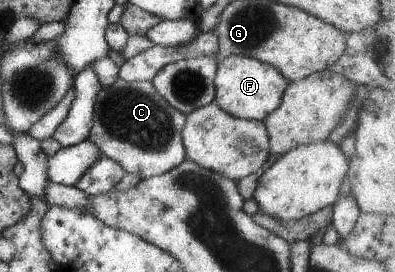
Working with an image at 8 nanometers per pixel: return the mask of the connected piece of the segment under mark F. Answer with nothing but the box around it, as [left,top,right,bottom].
[214,56,288,121]

